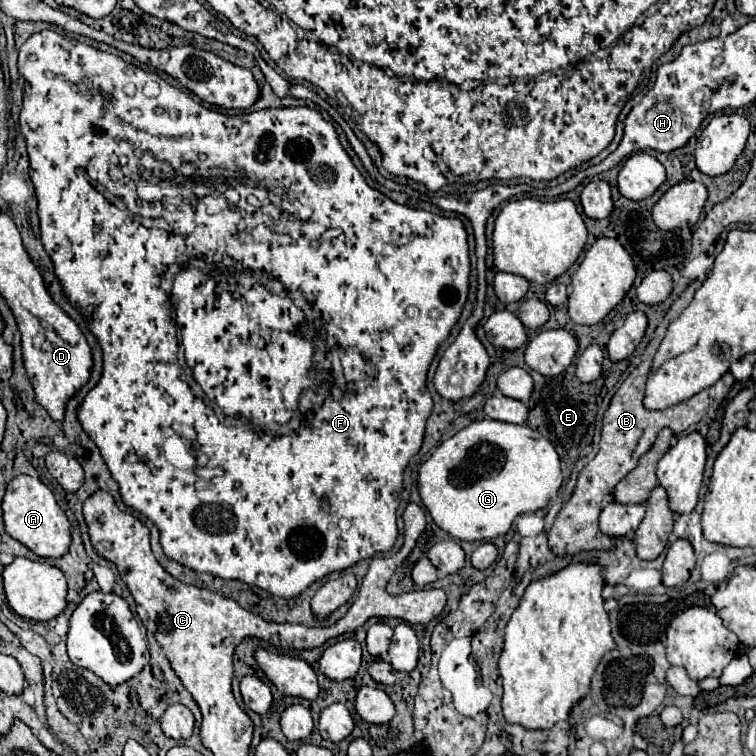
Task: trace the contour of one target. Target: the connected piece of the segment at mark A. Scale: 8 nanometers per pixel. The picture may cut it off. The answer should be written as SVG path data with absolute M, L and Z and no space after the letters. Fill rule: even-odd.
M16 476L2 498L2 510L4 510L4 526L14 540L26 544L34 554L48 556L48 558L60 558L70 548L70 522L66 514L60 510L60 506L54 500L54 494L50 488L46 488L38 478L34 476Z

